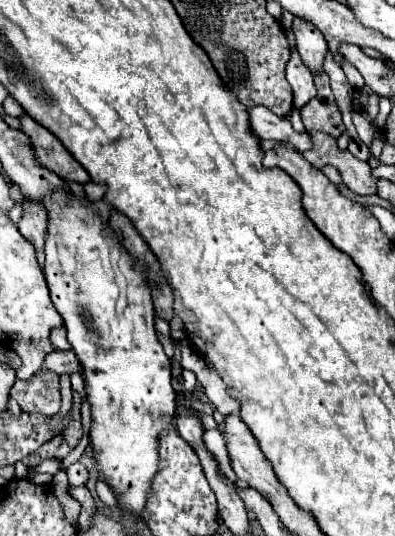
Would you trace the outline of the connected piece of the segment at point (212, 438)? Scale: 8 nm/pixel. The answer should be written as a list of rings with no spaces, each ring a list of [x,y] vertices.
[[[218,427],[206,430],[203,440],[208,450],[210,450],[210,452],[214,454],[216,460],[218,460],[220,469],[224,472],[225,476],[233,482],[236,482],[238,478],[230,466],[226,442]]]

